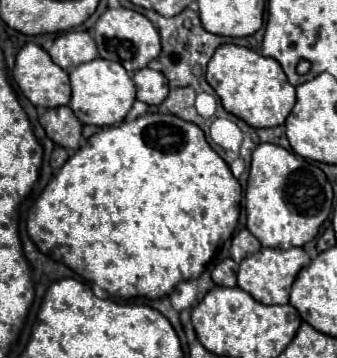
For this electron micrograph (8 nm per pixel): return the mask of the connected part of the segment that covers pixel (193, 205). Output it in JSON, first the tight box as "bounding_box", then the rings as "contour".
{"bounding_box":[27,112,241,300],"contour":[[[149,112],[149,114],[145,114],[145,116],[141,116],[133,122],[121,122],[119,126],[103,128],[95,136],[91,136],[87,140],[87,144],[83,148],[79,148],[63,164],[63,168],[51,178],[51,182],[45,186],[45,190],[41,192],[37,202],[31,206],[27,218],[27,232],[31,240],[35,242],[35,246],[45,256],[49,256],[57,262],[63,262],[73,272],[83,276],[87,282],[93,282],[99,288],[103,288],[113,298],[121,298],[121,300],[131,300],[131,298],[157,300],[157,298],[169,296],[179,282],[195,280],[203,274],[205,266],[211,262],[217,248],[221,248],[223,242],[231,240],[231,236],[237,228],[239,212],[241,212],[241,186],[233,178],[233,174],[231,174],[229,166],[223,162],[223,158],[207,144],[203,130],[199,130],[199,126],[195,126],[193,122],[181,120],[179,116]]]}

